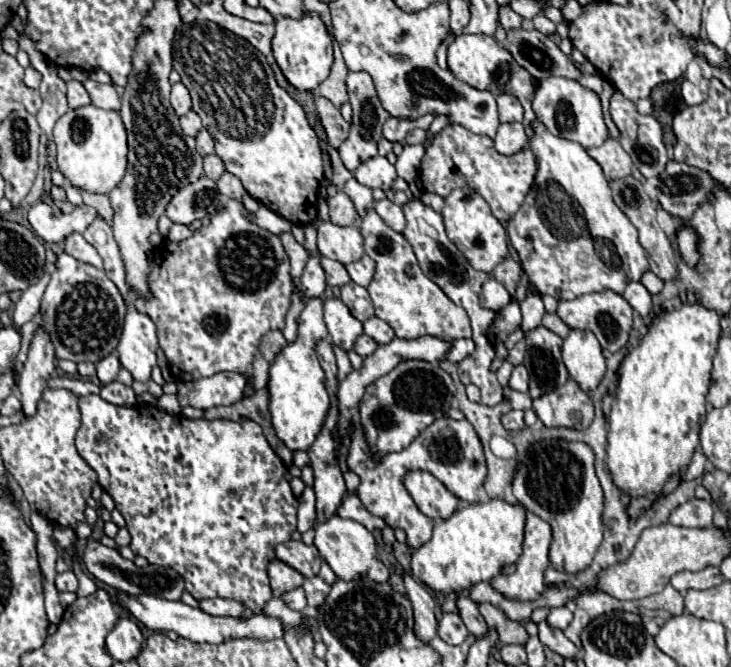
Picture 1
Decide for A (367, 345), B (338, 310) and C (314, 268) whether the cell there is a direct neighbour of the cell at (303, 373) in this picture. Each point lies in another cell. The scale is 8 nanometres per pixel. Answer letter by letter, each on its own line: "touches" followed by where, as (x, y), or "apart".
A: apart
B: touches (323, 318)
C: touches (315, 296)

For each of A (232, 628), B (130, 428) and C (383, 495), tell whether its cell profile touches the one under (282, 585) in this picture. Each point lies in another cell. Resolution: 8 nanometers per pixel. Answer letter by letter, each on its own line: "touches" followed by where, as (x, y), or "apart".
A: apart
B: touches (268, 577)
C: apart

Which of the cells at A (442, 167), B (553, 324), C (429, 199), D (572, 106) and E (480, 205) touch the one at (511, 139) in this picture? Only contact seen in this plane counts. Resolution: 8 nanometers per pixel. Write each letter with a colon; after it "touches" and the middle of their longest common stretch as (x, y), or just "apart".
A: touches (504, 154)
B: apart
C: apart
D: apart
E: apart

